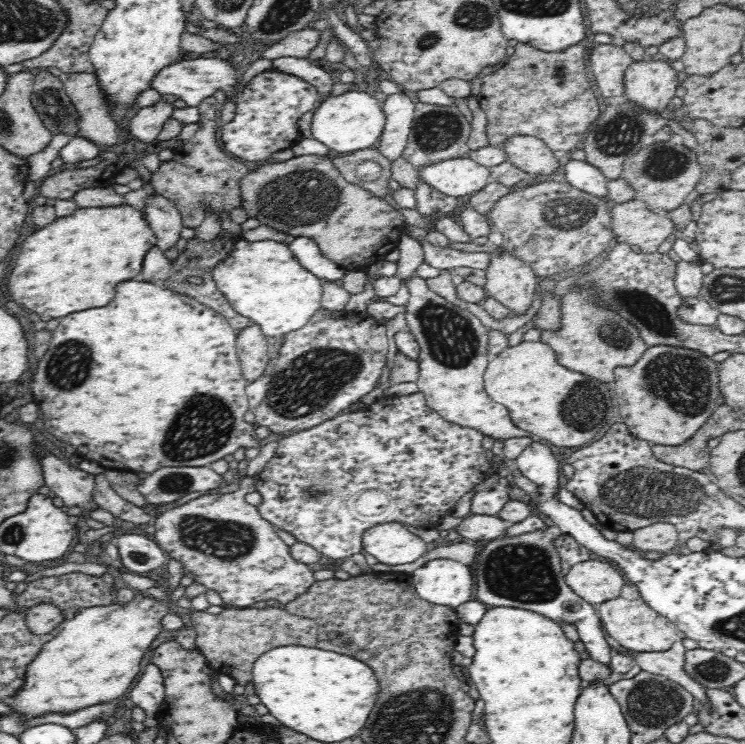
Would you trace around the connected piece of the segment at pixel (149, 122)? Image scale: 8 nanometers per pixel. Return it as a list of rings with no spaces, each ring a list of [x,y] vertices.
[[[162,97],[146,108],[137,108],[130,120],[129,132],[140,142],[154,143],[166,120],[172,118],[173,111],[174,106],[166,103]]]

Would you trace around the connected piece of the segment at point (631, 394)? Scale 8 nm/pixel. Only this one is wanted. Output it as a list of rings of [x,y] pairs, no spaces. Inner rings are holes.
[[[652,346],[634,366],[624,366],[614,370],[614,402],[618,405],[620,420],[627,429],[640,440],[652,445],[678,446],[684,444],[718,408],[722,400],[719,390],[718,364],[710,357],[686,348],[672,346]]]

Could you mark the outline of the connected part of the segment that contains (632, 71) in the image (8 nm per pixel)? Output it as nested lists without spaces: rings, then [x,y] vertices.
[[[649,57],[633,61],[623,83],[627,100],[652,113],[666,114],[676,104],[678,71],[668,62]]]

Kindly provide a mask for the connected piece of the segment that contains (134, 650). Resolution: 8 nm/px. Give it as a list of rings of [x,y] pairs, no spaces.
[[[143,594],[134,596],[132,602],[124,605],[113,602],[110,605],[78,609],[74,618],[65,623],[27,665],[24,686],[20,686],[16,694],[3,702],[12,707],[16,716],[22,715],[24,719],[31,719],[44,713],[71,713],[87,706],[120,699],[132,686],[134,678],[140,674],[140,662],[163,629],[160,620],[168,614],[169,606]]]

